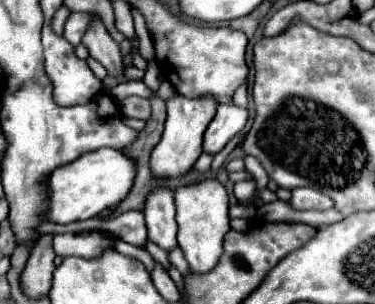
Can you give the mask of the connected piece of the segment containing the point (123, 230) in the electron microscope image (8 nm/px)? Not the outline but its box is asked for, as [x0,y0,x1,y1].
[36,211,147,247]

